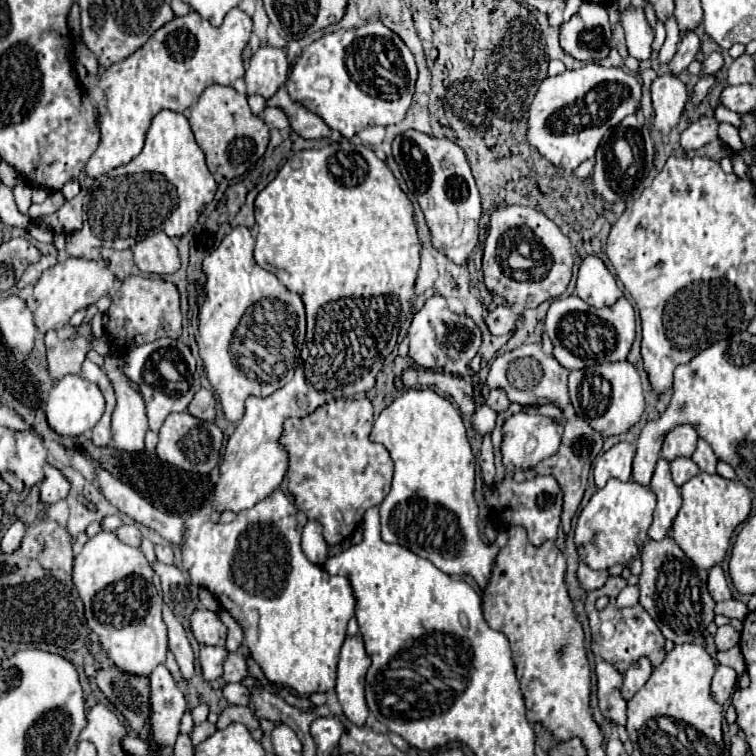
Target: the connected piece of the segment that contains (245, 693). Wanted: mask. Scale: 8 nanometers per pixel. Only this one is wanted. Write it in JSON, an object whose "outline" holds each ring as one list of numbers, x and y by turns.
{"outline":[[227,683,223,695,229,701,229,705,243,705,243,707,251,705,251,691,243,683]]}

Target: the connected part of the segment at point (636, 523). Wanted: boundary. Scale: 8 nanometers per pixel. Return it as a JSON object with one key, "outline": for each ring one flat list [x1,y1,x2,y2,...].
{"outline":[[609,479,603,489,599,489,579,513,575,527,575,545,579,559,591,569,607,569,615,563,627,565,639,555,639,549,649,541,647,531,651,527,655,511,655,493,635,481]]}

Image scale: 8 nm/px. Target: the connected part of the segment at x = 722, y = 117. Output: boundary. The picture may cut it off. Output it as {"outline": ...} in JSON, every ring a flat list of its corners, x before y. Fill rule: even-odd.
{"outline":[[719,104,714,110,714,116,719,123,730,123,738,130,742,127,741,117,738,113,728,110,722,104]]}

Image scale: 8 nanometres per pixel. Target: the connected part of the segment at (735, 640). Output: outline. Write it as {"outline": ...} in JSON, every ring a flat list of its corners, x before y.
{"outline":[[723,625,717,629,715,635,715,645,719,651,727,651,731,647,739,645,739,631,733,625]]}

